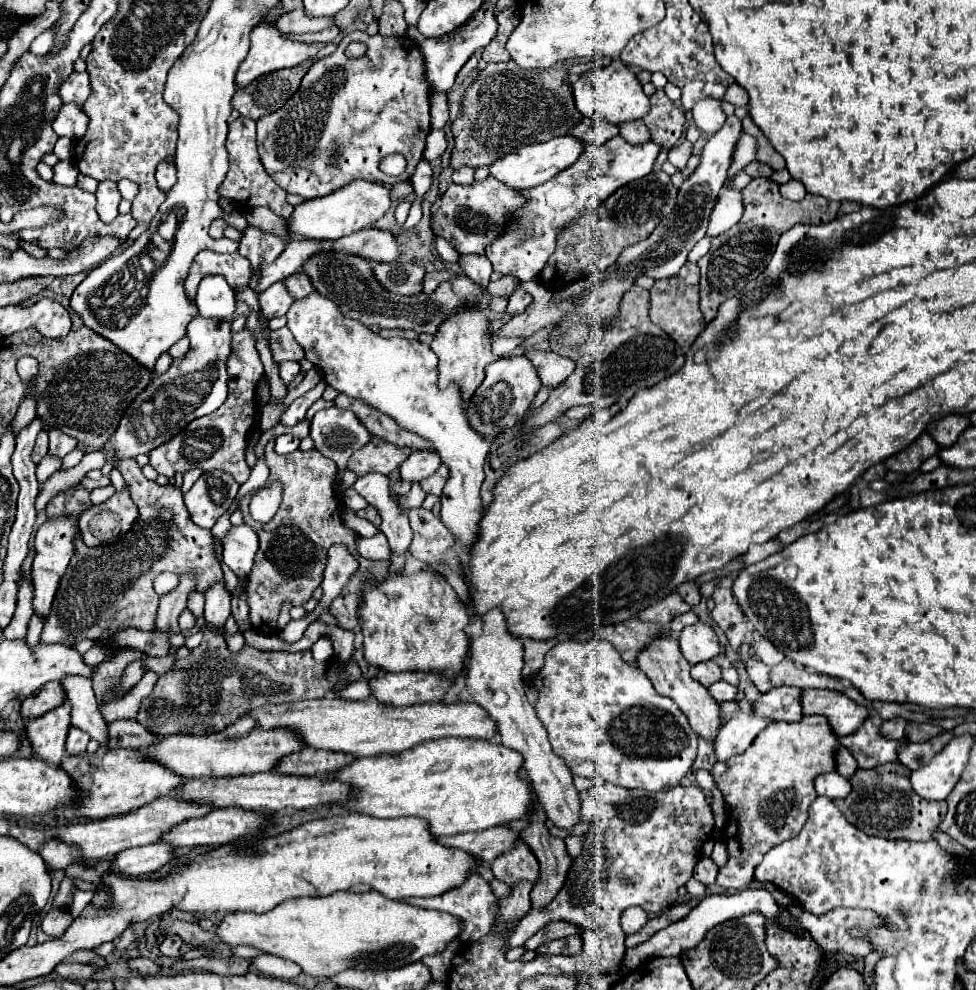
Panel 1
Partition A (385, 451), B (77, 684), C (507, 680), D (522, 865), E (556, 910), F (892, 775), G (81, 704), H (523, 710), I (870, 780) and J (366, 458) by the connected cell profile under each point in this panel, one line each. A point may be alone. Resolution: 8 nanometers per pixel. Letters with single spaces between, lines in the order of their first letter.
A J
B G
C H
D
E
F I

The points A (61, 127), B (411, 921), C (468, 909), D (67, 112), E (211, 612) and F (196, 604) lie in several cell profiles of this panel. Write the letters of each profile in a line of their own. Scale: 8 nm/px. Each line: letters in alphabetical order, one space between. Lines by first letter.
A D
B
C
E
F

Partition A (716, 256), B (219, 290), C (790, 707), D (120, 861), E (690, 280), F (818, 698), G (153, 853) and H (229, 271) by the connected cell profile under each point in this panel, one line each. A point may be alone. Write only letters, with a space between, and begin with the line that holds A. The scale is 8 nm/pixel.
A
B
C
D G
E
F
H

